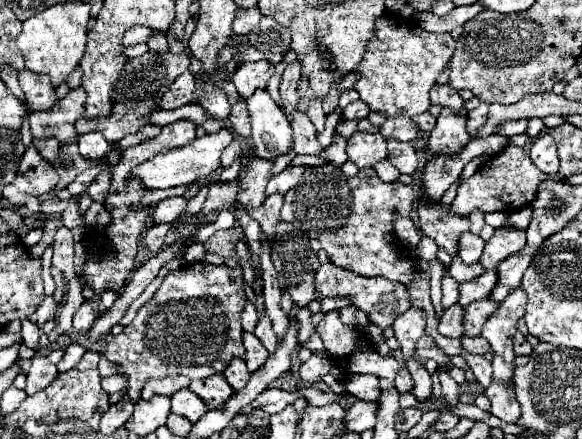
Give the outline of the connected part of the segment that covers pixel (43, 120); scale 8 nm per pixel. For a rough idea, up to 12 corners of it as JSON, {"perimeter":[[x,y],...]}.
{"perimeter":[[70,90],[50,110],[30,112],[34,138],[74,142],[86,92]]}

